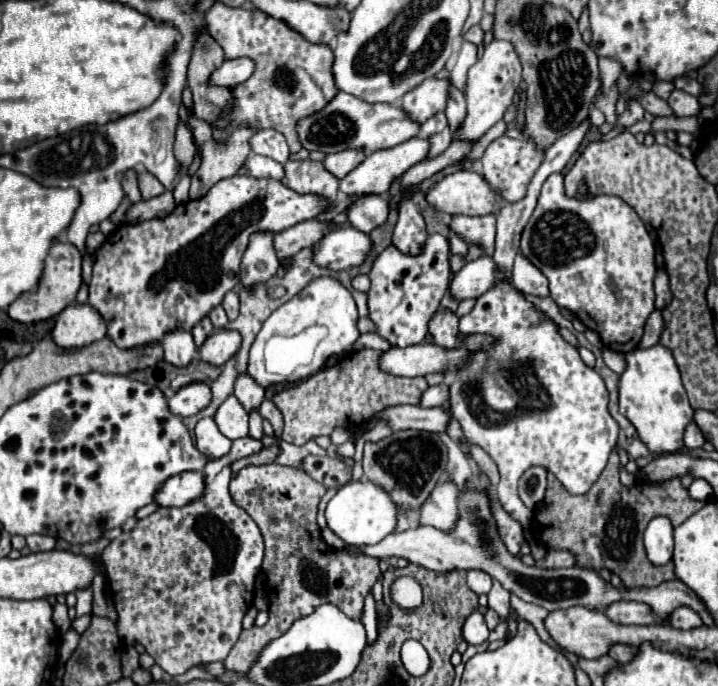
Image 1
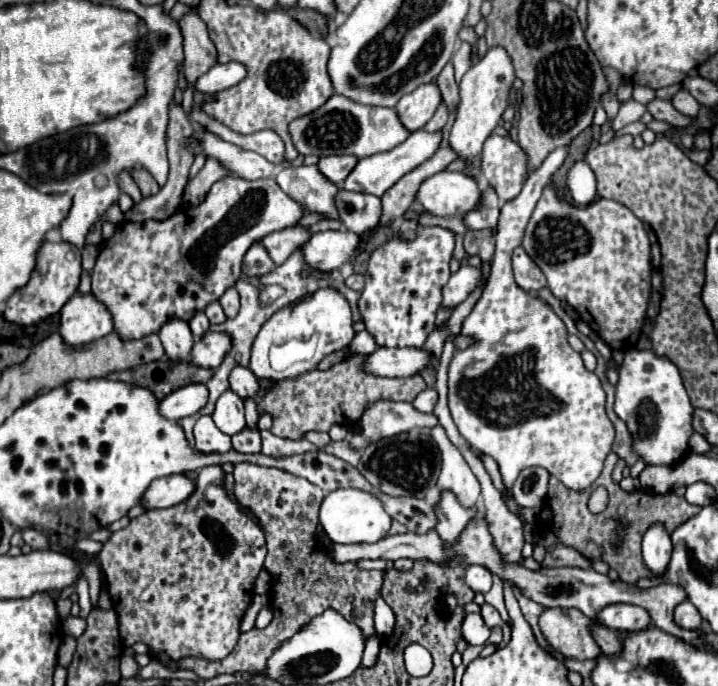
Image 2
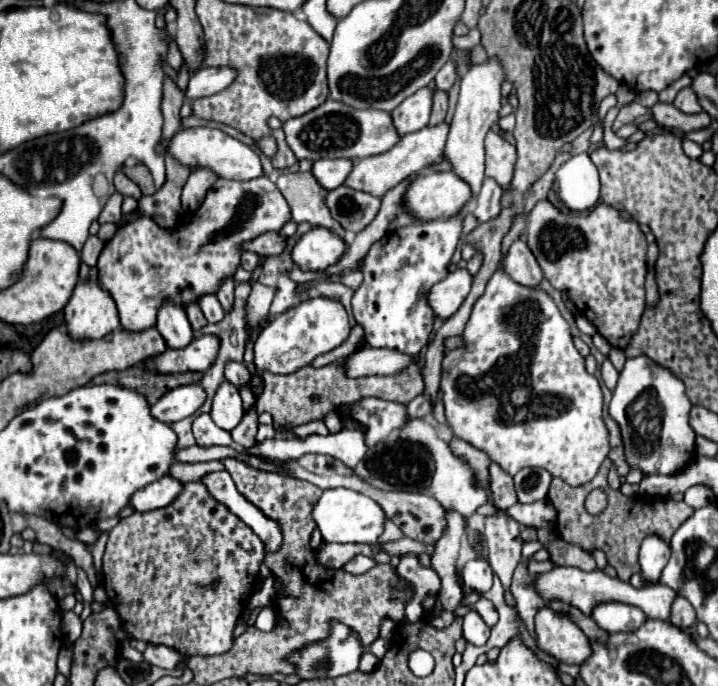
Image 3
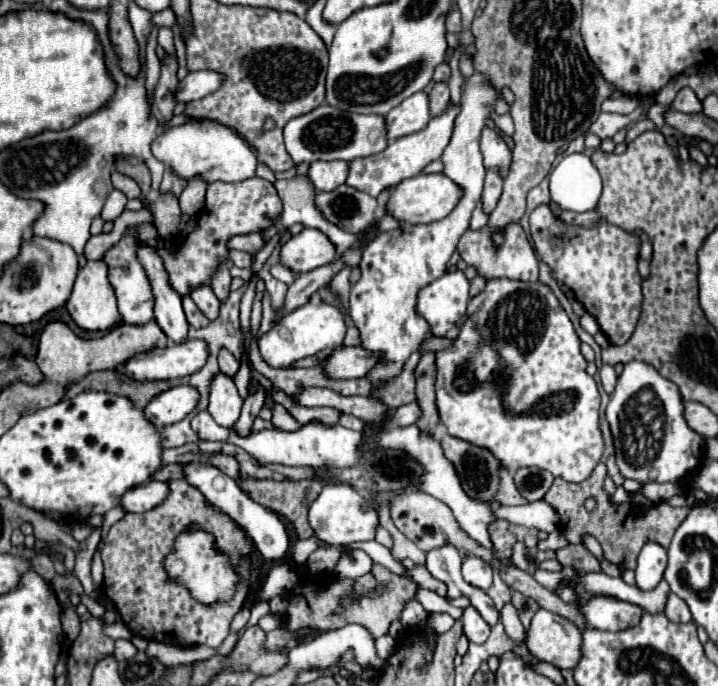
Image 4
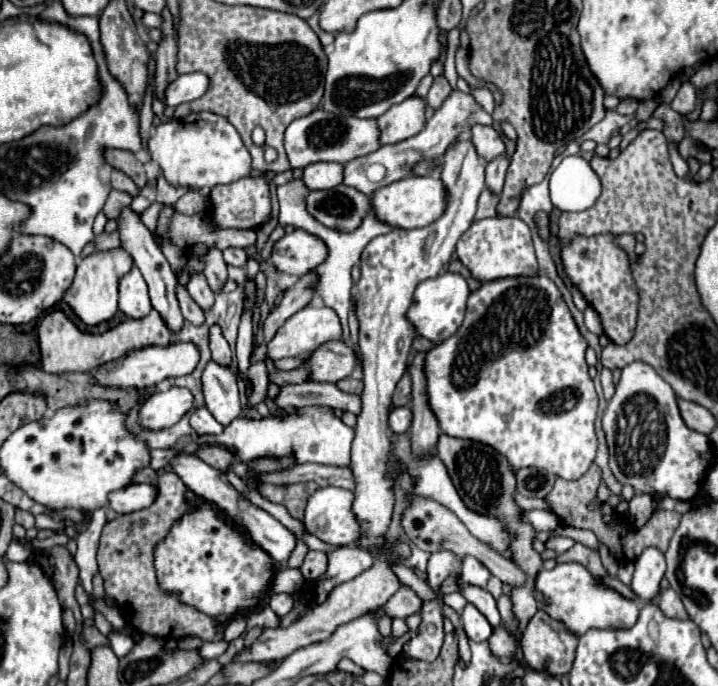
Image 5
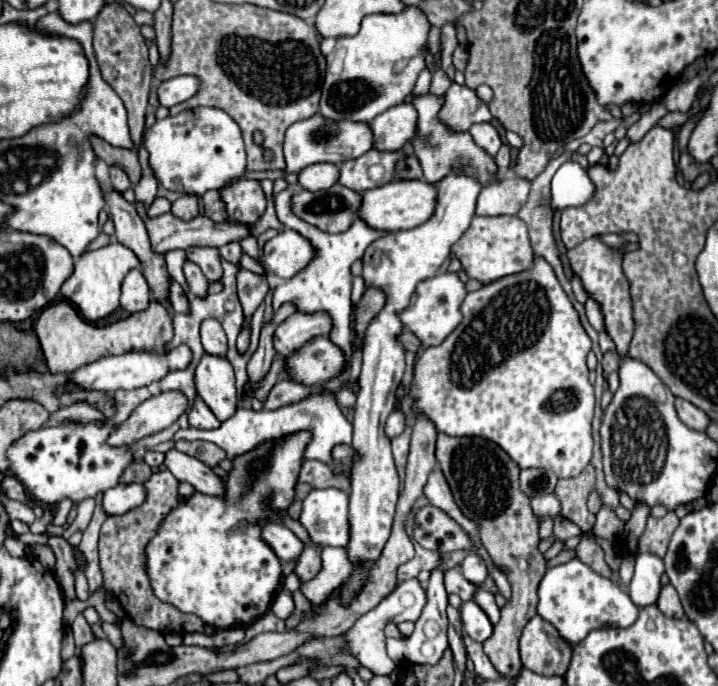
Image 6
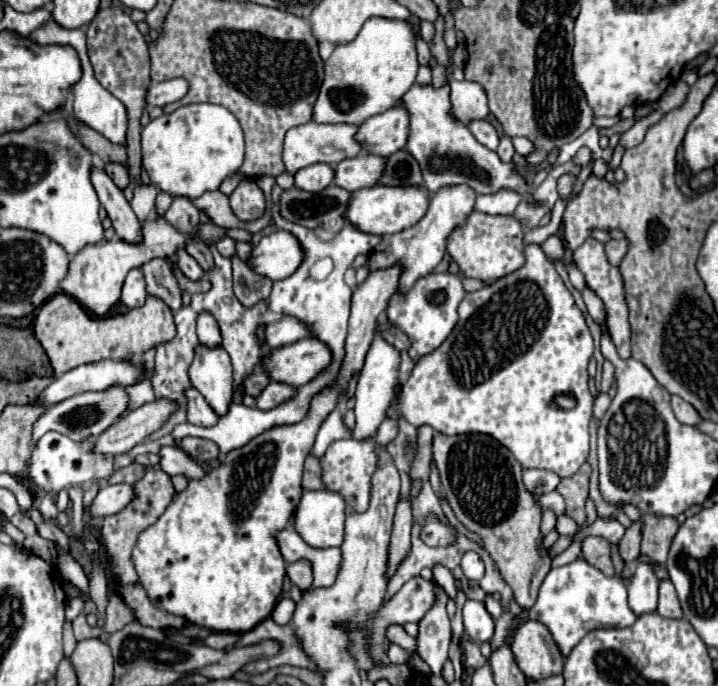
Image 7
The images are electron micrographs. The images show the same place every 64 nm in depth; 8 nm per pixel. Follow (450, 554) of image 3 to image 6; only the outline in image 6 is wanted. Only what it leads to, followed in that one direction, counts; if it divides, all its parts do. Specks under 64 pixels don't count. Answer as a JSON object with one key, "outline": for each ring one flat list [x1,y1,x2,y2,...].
{"outline":[[434,568,430,572,430,582,428,582,428,602,420,614,420,618,416,620,416,628,410,636,406,638,388,638,386,640,386,648,388,648,388,656,394,660,396,666,409,664,437,664,448,646,448,638,446,638,446,628,448,628,448,618,446,618,446,604,448,604,448,594,444,590,444,570,442,568]]}

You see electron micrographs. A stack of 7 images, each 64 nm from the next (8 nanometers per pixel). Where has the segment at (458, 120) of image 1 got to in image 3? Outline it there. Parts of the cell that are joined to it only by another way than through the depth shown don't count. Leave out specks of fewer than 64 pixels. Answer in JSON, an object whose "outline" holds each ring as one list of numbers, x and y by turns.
{"outline":[[448,60,448,62,442,66,442,70,436,74,434,82,436,82,436,88,438,88,438,90,450,92,450,88,452,88,454,82,456,82,456,66,454,66,452,60]]}

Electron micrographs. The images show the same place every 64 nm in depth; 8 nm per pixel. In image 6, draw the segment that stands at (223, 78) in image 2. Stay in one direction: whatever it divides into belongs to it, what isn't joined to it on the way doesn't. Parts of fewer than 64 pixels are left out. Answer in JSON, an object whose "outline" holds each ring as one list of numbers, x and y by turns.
{"outline":[[176,76,170,80,160,82,158,86,158,98,162,106,174,106,188,98,192,98,200,90,200,78,198,76]]}

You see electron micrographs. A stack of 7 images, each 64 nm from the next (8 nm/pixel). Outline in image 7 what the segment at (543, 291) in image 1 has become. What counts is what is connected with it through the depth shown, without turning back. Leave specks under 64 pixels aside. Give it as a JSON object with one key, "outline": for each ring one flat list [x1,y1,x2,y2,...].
{"outline":[[476,210,468,218,468,224,458,228,452,234,452,240,448,240,448,254,458,262,460,270,468,278,478,278,484,284,492,284,498,278,522,268,526,262,524,248,524,230,514,216,490,216]]}

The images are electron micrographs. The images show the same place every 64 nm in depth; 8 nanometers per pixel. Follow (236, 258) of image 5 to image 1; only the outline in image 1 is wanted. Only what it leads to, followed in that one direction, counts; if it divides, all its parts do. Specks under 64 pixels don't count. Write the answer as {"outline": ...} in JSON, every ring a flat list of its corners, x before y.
{"outline":[[254,232,248,240,248,248,240,264,240,286,252,290,258,284,268,282,280,262,274,250,274,232]]}

